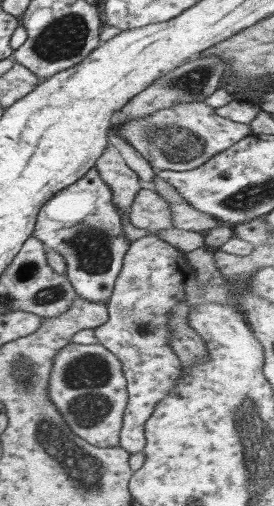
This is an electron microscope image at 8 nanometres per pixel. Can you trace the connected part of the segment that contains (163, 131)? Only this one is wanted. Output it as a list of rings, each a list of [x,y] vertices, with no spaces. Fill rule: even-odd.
[[[185,101],[166,109],[157,109],[141,119],[125,121],[115,130],[117,136],[131,144],[154,169],[177,172],[196,169],[217,153],[252,134],[249,123],[223,118],[205,101]]]

